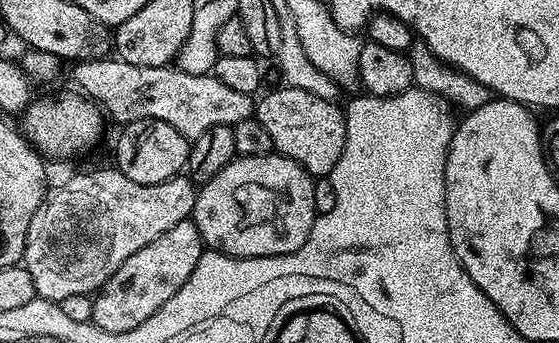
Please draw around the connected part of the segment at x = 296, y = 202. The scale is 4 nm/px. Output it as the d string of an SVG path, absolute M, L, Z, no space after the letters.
M279 154L235 157L211 181L200 184L191 216L206 248L237 259L289 255L307 241L315 218L314 176Z

